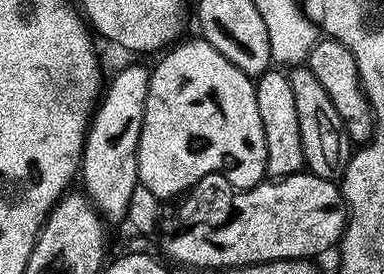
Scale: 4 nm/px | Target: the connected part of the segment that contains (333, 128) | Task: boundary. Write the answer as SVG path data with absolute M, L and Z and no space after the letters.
M296 67L290 73L294 87L294 103L298 106L298 127L302 135L303 155L307 170L322 180L341 182L356 152L352 136L346 131L338 115L338 107L330 103L326 87L318 83L314 71L307 67Z

